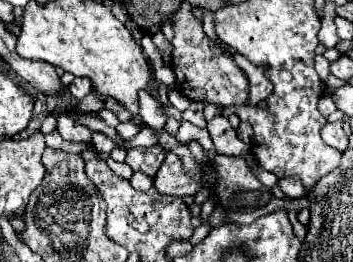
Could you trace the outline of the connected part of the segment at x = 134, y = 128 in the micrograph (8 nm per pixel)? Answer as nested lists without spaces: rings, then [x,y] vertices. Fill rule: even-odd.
[[[130,120],[130,122],[120,124],[116,130],[118,130],[118,134],[120,134],[120,136],[124,136],[126,140],[132,140],[132,138],[140,132],[140,126],[138,126],[134,120]]]

